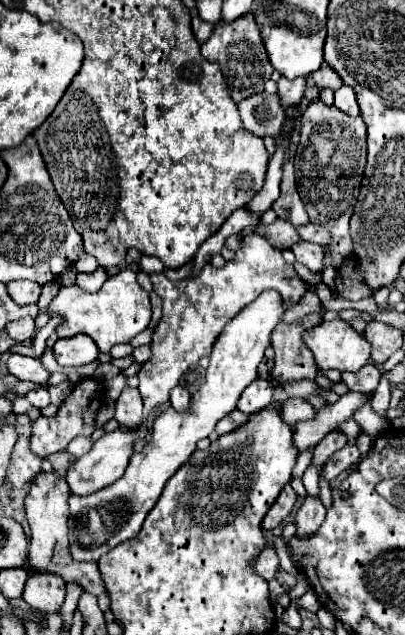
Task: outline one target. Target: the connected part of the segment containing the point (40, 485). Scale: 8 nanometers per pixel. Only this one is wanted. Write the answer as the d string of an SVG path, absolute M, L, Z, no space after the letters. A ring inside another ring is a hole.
M41 471L33 481L31 481L31 489L25 497L25 509L27 509L27 521L31 525L31 543L29 543L29 563L33 571L47 571L47 573L57 573L61 575L67 583L77 583L83 589L101 595L105 591L103 587L103 579L99 575L99 567L97 563L79 563L75 559L71 559L69 553L69 527L67 527L67 519L69 519L69 499L71 491L67 487L65 477L61 477L59 473L51 471L45 473Z

